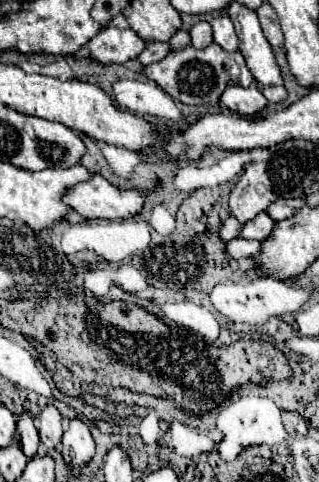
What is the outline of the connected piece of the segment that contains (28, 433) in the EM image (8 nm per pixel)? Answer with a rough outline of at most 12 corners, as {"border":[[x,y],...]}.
{"border":[[24,413],[18,419],[20,447],[26,457],[38,453],[40,437],[34,417]]}

